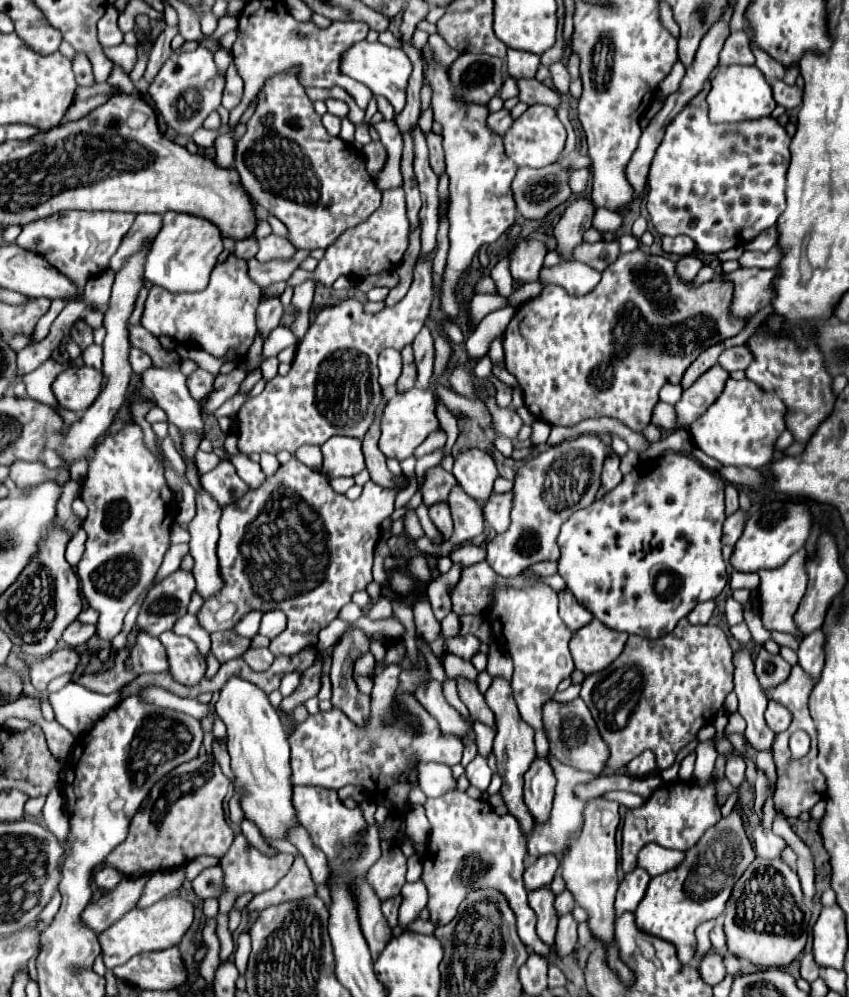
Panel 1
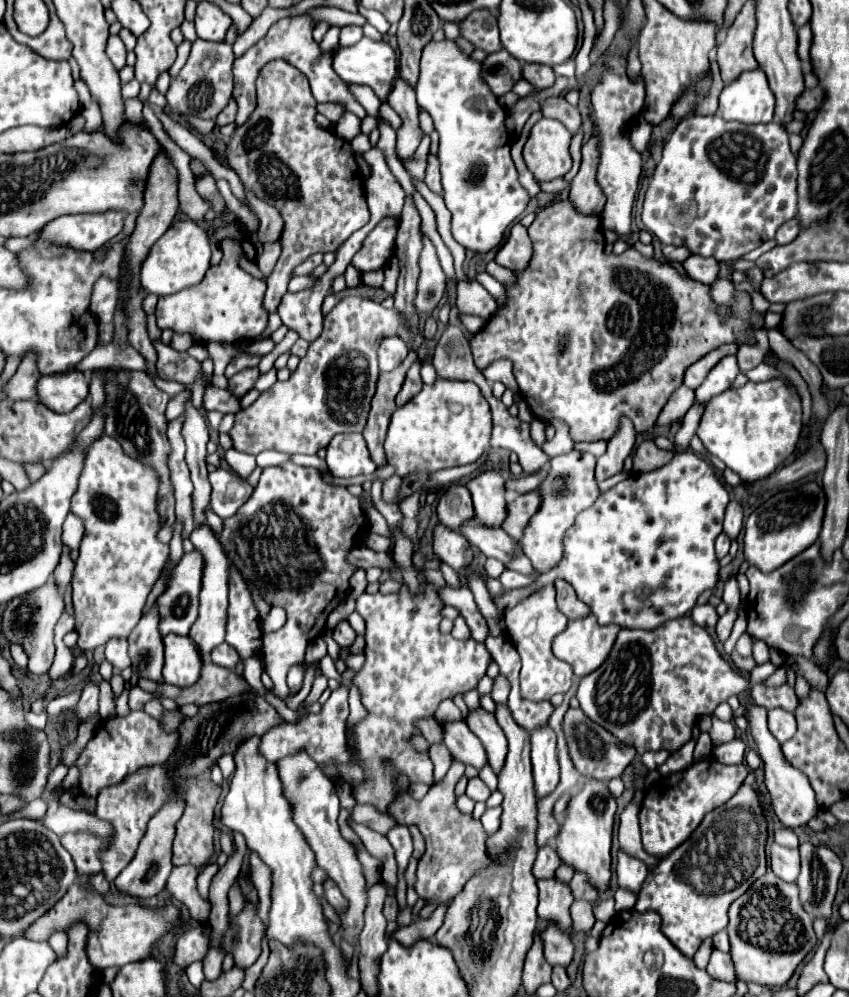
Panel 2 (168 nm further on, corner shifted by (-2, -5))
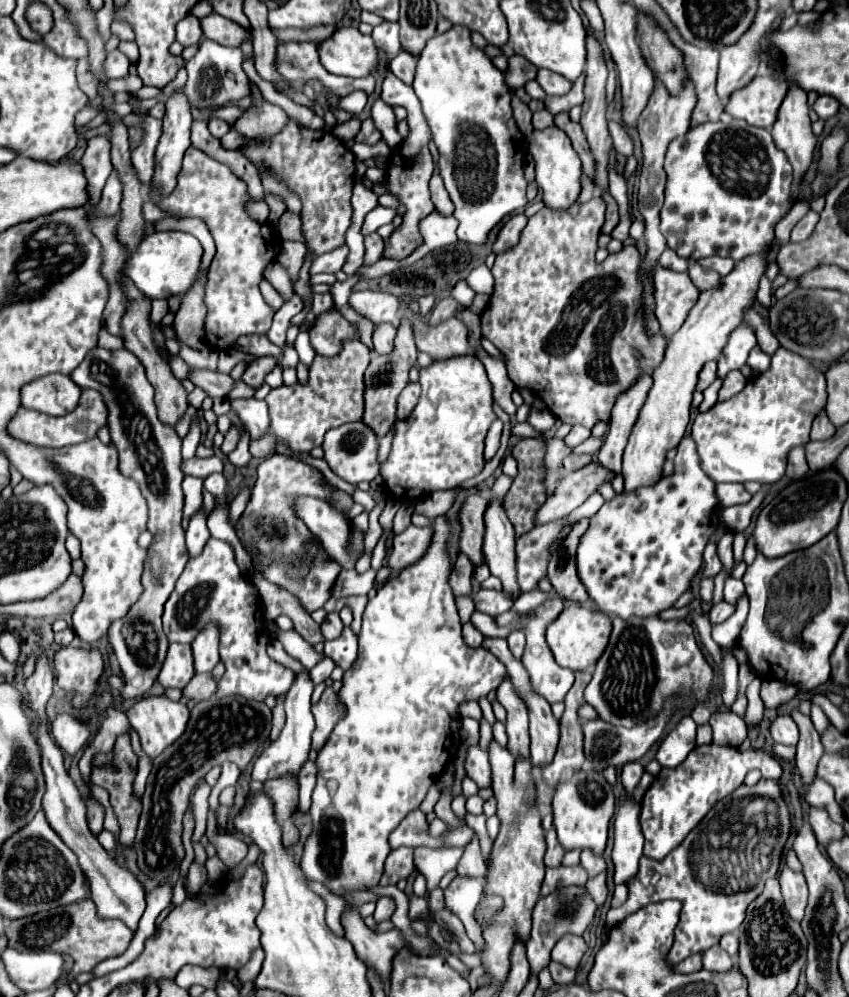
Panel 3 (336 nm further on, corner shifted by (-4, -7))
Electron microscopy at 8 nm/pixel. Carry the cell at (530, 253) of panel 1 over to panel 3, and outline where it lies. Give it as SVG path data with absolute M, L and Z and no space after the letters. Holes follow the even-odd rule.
M516 214L502 226L502 230L498 234L498 240L494 244L494 254L496 256L502 254L504 250L510 250L512 246L516 246L520 242L520 234L526 228L526 222L528 222L528 218L524 214Z

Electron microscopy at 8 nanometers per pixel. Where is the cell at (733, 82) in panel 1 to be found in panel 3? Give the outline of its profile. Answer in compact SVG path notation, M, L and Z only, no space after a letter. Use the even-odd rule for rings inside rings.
M762 72L754 76L754 80L742 90L730 94L724 112L752 126L770 128L776 120L776 112L782 104L786 90L788 84L784 80L776 80L774 76Z

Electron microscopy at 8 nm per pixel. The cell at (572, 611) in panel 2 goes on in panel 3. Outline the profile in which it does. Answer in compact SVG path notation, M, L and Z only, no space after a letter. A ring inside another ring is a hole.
M582 518L574 526L566 542L562 542L562 546L558 548L558 554L554 554L548 564L548 580L558 592L558 596L568 604L588 602L586 588L582 586L582 582L578 582L578 572L574 566L574 550L578 546L578 538L586 532L586 526L588 526L588 520Z

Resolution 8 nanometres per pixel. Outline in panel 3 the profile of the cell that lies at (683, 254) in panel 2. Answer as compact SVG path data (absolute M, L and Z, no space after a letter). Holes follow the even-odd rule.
M666 248L662 252L660 264L664 268L668 268L668 270L674 270L674 272L686 272L688 270L688 260L682 258L682 256L678 256L678 254L674 254L674 250L670 250L670 248Z

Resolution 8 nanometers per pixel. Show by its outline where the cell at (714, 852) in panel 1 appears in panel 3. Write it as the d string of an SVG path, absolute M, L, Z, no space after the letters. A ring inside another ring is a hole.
M760 780L754 786L742 784L736 788L730 796L720 800L706 816L704 820L662 860L650 860L646 856L640 858L640 870L638 874L626 884L630 890L628 900L618 906L610 908L606 916L608 928L612 928L616 922L622 922L626 916L632 912L638 912L640 908L652 904L652 902L662 902L662 900L680 900L682 902L682 912L680 912L680 922L674 930L674 946L668 954L670 964L678 964L680 960L712 948L718 944L718 940L734 932L744 918L746 906L750 900L754 900L760 892L762 886L768 878L778 874L778 862L784 850L784 844L790 834L790 812L788 806L782 798L780 786L774 780Z

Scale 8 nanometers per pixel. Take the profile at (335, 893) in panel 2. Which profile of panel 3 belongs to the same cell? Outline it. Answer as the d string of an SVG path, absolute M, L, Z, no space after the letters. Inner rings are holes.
M346 906L342 912L342 926L346 930L346 938L352 942L356 954L362 958L362 962L370 968L374 968L382 978L388 980L388 974L392 970L392 958L394 954L404 946L400 932L394 928L386 934L372 932L358 908Z

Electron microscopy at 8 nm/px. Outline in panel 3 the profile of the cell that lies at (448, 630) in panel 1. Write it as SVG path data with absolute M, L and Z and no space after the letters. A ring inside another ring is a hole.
M466 622L466 624L462 626L462 638L464 638L464 642L466 642L468 646L480 646L484 636L478 632L478 628L476 628L472 622Z

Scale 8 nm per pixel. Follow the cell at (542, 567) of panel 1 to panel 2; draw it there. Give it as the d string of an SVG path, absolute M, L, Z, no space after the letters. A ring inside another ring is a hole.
M504 570L504 574L500 574L500 578L498 578L498 582L504 586L504 588L522 588L522 586L528 586L528 584L532 584L536 578L532 576L522 576L520 572L514 572L514 570Z

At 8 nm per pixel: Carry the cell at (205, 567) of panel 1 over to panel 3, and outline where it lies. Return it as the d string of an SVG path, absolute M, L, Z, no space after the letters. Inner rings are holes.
M208 622L192 642L196 674L212 672L212 668L220 660L218 646L220 646L220 624L218 622Z

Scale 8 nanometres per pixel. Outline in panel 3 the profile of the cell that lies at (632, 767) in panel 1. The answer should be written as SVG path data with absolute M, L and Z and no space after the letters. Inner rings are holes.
M682 718L682 722L676 724L676 730L670 730L662 740L656 752L658 764L666 768L676 768L696 748L694 738L696 738L697 727L692 718ZM682 728L688 728L688 730L682 730Z

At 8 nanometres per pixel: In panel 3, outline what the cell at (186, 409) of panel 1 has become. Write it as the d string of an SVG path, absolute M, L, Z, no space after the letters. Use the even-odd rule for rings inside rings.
M202 506L190 516L190 526L186 530L186 548L188 548L190 556L200 554L202 546L210 538L210 530L206 526L206 520L208 520L208 514L204 512Z

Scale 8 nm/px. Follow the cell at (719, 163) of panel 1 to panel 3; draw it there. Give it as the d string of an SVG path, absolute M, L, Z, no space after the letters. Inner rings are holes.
M742 120L704 122L690 128L684 136L670 142L666 160L666 198L660 210L660 232L668 248L684 258L722 256L734 262L752 254L762 254L774 242L774 226L794 206L792 198L792 166L786 154L774 144L766 128L754 128Z

